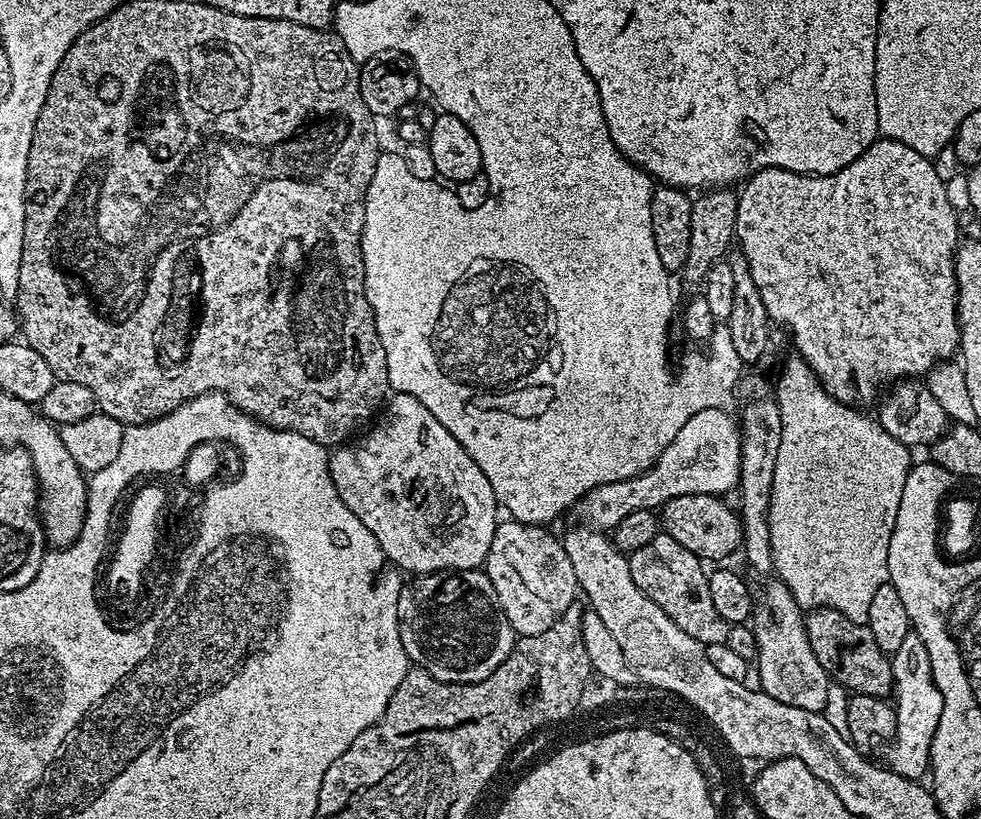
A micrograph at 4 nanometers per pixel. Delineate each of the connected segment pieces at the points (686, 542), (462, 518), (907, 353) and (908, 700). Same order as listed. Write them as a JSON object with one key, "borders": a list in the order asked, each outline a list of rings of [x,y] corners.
{"borders":[[[[682,494],[678,498],[670,498],[663,508],[659,509],[658,519],[661,529],[674,542],[686,546],[690,554],[694,554],[701,562],[724,562],[732,551],[741,547],[744,539],[744,528],[735,507],[727,504],[727,499],[710,494]]],[[[393,395],[367,431],[355,443],[345,443],[329,455],[328,473],[342,502],[346,502],[346,506],[358,514],[362,526],[374,534],[384,551],[385,561],[389,565],[397,564],[407,574],[479,569],[490,550],[490,542],[494,542],[498,505],[490,482],[486,482],[486,474],[478,470],[478,462],[474,462],[458,438],[454,438],[438,418],[429,416],[426,408],[412,396]]],[[[877,138],[866,152],[850,162],[850,166],[829,176],[804,176],[800,172],[781,168],[764,168],[743,181],[739,189],[736,240],[739,251],[744,253],[750,275],[758,286],[769,321],[773,325],[781,324],[792,335],[799,358],[808,364],[824,391],[843,406],[863,409],[863,404],[870,403],[872,399],[875,401],[881,395],[883,384],[888,386],[905,378],[923,377],[936,364],[955,357],[960,347],[955,260],[962,235],[960,224],[956,221],[956,208],[948,197],[948,188],[939,170],[932,164],[935,163],[929,157],[918,154],[918,150],[910,150],[910,146],[902,146],[902,142]]],[[[909,630],[902,646],[898,646],[896,652],[891,653],[892,673],[894,674],[894,707],[896,709],[896,735],[890,741],[892,749],[888,752],[887,767],[892,771],[902,774],[908,780],[920,780],[929,771],[928,754],[932,745],[932,735],[938,726],[938,718],[942,718],[942,694],[932,681],[932,667],[930,656],[926,654],[926,646],[922,646],[922,640],[918,634]]]]}

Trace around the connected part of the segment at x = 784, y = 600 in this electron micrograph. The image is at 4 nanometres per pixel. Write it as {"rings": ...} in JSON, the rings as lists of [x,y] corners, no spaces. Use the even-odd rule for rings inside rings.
{"rings":[[[772,578],[768,582],[764,588],[764,596],[755,597],[750,617],[750,627],[757,642],[754,672],[755,675],[756,672],[760,675],[759,687],[770,694],[770,698],[784,702],[786,706],[823,712],[830,678],[826,670],[822,670],[822,662],[814,658],[814,650],[810,650],[810,642],[804,629],[805,613],[783,580]]]}

